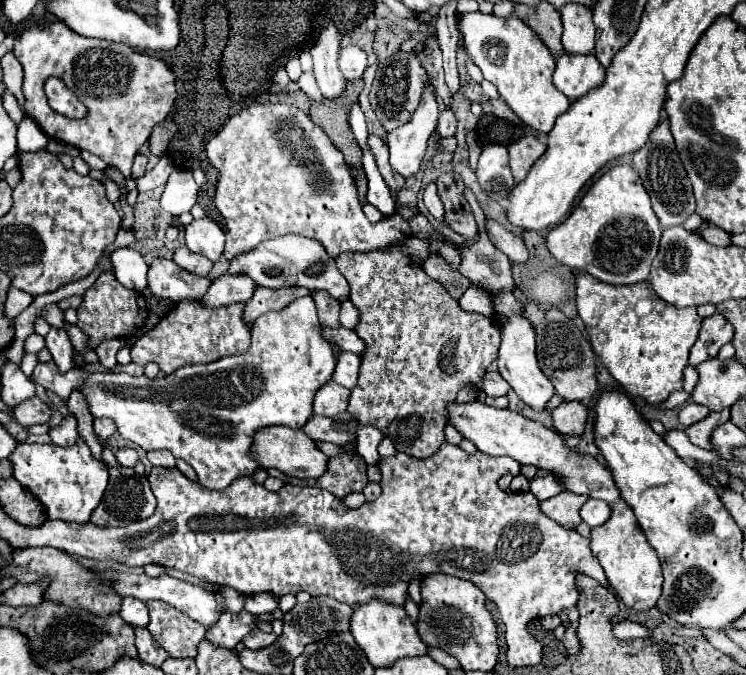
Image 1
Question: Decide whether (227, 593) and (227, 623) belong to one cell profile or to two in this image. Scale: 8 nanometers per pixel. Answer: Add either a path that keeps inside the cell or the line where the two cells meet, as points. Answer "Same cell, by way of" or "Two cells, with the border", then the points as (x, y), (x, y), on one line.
Two cells, with the border (224, 611), (232, 612), (233, 614), (240, 614), (240, 612), (243, 611)

